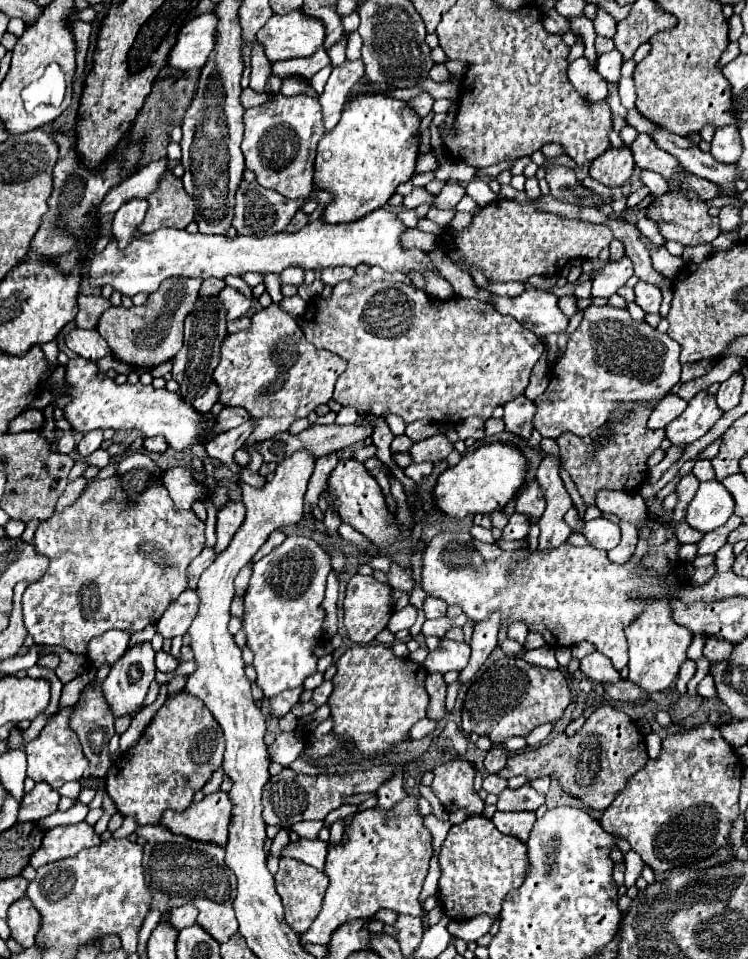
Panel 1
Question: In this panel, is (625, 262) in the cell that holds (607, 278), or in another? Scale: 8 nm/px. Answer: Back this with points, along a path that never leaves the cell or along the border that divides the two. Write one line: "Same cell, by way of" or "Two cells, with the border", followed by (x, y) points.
Same cell, by way of (620, 276)

